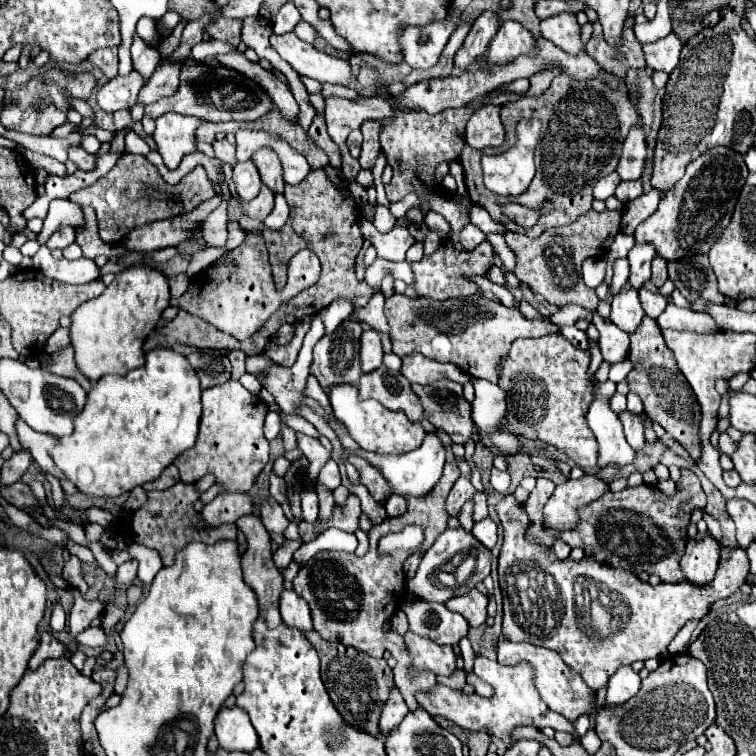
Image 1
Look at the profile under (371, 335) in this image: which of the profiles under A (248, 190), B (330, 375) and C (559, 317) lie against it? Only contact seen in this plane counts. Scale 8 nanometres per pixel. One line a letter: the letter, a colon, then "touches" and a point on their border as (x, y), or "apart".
A: apart
B: touches (359, 349)
C: apart

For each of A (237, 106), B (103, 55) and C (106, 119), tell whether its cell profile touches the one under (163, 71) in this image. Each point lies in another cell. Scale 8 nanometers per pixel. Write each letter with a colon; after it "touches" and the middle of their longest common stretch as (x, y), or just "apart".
A: touches (174, 92)
B: apart
C: apart

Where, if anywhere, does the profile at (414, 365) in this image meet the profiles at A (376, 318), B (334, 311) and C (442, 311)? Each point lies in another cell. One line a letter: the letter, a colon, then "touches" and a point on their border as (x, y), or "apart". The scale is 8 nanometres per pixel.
A: apart
B: apart
C: touches (439, 361)

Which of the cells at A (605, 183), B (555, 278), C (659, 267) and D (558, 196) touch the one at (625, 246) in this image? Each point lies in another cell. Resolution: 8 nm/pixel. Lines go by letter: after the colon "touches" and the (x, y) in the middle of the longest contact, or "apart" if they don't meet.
A: apart
B: touches (612, 243)
C: apart
D: apart

